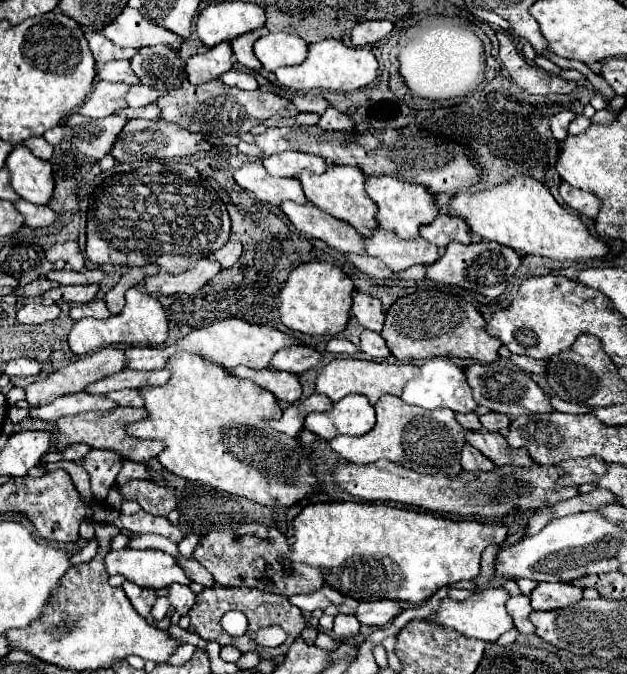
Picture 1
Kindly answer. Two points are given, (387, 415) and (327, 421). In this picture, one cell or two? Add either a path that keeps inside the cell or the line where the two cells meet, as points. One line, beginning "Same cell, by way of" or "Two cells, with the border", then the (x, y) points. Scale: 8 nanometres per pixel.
Two cells, with the border (330, 441), (339, 435), (363, 436), (371, 432), (377, 420), (373, 405)

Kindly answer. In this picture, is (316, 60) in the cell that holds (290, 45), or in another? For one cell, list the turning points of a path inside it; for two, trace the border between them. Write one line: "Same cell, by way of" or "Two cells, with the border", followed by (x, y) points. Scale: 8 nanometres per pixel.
Two cells, with the border (273, 72), (274, 70), (276, 70), (276, 68), (297, 66), (298, 64), (304, 62), (304, 60), (306, 60), (306, 56), (309, 50), (309, 45)

